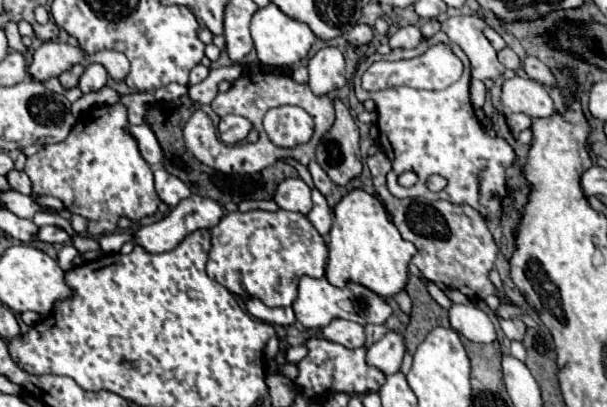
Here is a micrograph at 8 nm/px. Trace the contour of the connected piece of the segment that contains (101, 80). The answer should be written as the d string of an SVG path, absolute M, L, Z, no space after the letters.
M91 63L79 79L79 89L83 93L101 91L105 87L105 83L107 83L107 69L99 63Z

